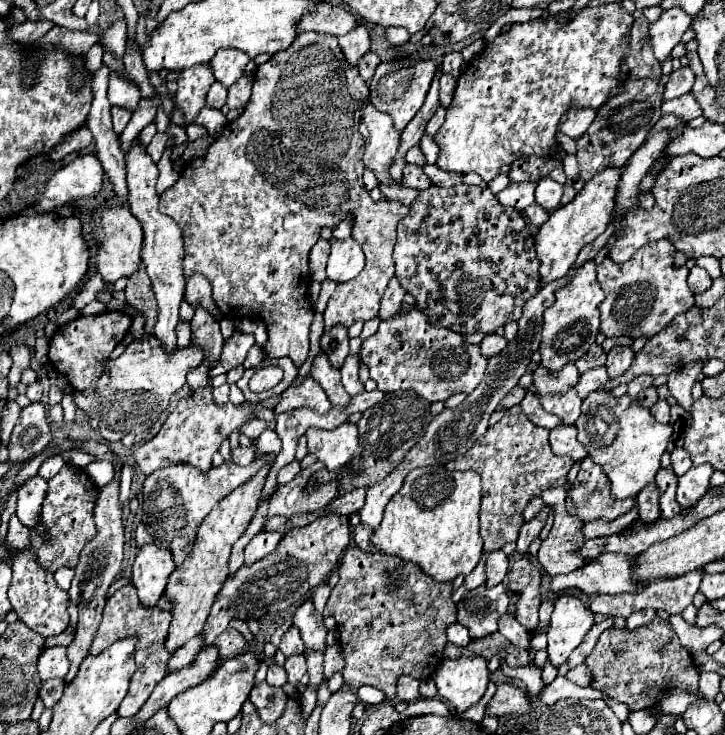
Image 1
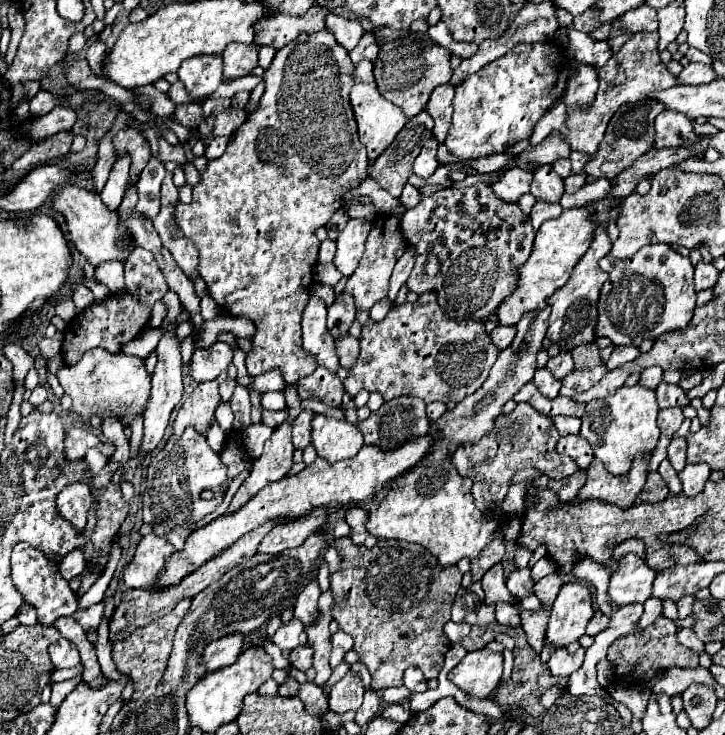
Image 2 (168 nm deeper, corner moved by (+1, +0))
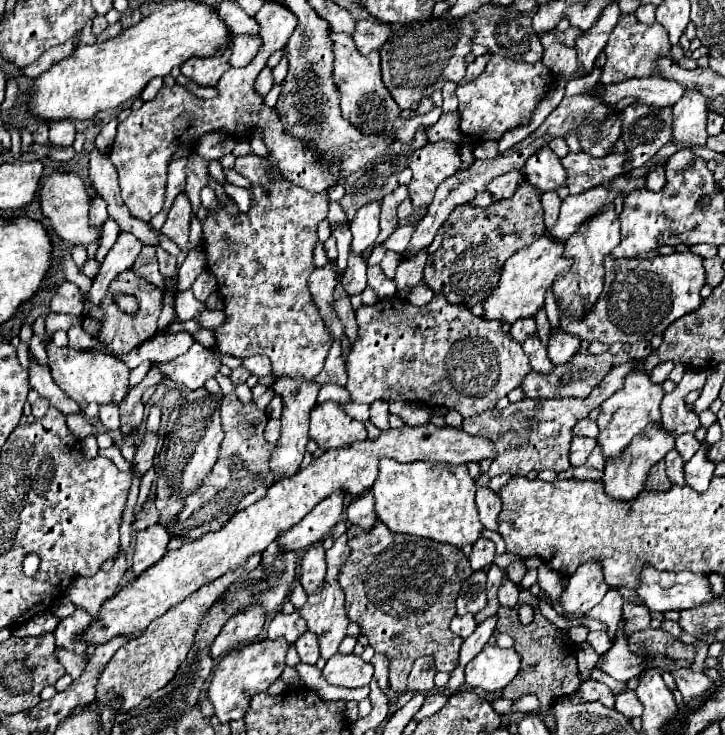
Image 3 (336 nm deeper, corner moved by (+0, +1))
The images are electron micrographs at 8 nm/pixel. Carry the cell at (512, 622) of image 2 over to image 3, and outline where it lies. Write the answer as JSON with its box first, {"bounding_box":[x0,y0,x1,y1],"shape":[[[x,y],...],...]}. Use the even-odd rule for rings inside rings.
{"bounding_box":[498,578,518,608],"shape":[[[504,578],[502,580],[502,586],[500,586],[500,590],[498,590],[498,602],[502,604],[502,606],[508,606],[508,608],[512,608],[512,606],[516,606],[518,604],[518,586],[514,584],[514,582],[510,582],[510,578]]]}

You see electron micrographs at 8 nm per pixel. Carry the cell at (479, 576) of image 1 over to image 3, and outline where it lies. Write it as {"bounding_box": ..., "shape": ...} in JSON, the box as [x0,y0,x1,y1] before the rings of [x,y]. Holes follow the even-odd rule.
{"bounding_box":[470,538,494,570],"shape":[[[478,538],[474,542],[474,550],[470,554],[470,566],[472,570],[488,568],[494,560],[494,542],[488,538]]]}

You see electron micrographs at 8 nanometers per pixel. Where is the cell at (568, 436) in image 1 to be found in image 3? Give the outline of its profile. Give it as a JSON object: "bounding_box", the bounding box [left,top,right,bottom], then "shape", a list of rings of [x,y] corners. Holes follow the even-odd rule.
{"bounding_box":[570,436,596,466],"shape":[[[574,436],[574,440],[572,440],[572,450],[570,450],[570,464],[572,466],[582,466],[586,460],[588,460],[588,456],[590,456],[590,452],[596,448],[596,440],[592,440],[592,438],[584,438],[584,436]]]}

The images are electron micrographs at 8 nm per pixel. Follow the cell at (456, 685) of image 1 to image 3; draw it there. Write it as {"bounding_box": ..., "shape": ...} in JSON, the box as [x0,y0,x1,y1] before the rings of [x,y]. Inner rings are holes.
{"bounding_box":[466,644,520,692],"shape":[[[486,644],[466,666],[466,684],[488,692],[502,690],[520,672],[520,654],[514,648]]]}

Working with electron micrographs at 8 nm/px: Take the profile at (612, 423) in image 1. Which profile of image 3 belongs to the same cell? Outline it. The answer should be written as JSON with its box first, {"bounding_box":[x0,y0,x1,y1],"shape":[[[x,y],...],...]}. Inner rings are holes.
{"bounding_box":[598,370,664,458],"shape":[[[632,370],[626,374],[622,388],[600,406],[602,414],[598,418],[598,426],[600,426],[598,444],[602,446],[602,452],[606,458],[616,458],[618,454],[622,454],[634,436],[638,436],[650,422],[660,420],[662,398],[664,398],[662,386],[654,384],[648,374],[638,370]]]}

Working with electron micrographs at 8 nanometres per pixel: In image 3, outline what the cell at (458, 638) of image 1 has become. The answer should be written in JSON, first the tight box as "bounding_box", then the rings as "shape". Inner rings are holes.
{"bounding_box":[450,614,476,638],"shape":[[[464,614],[464,616],[456,616],[450,624],[450,630],[462,638],[468,638],[474,630],[476,630],[476,620],[472,614]]]}

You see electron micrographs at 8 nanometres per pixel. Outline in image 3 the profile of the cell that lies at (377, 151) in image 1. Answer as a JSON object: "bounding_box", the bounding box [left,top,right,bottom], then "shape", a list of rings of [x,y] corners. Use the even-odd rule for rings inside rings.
{"bounding_box":[330,32,400,132],"shape":[[[330,32],[330,40],[334,42],[334,84],[340,90],[340,108],[342,116],[350,124],[388,124],[384,132],[392,132],[392,122],[400,116],[400,108],[394,102],[392,94],[388,94],[388,88],[382,82],[380,74],[380,54],[370,52],[368,56],[362,56],[350,34]]]}

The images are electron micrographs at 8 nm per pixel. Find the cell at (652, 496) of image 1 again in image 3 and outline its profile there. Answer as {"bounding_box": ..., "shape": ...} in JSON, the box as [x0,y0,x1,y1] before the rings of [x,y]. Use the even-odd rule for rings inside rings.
{"bounding_box":[646,460,672,492],"shape":[[[660,460],[656,466],[652,466],[652,470],[648,472],[648,478],[646,478],[646,490],[660,490],[660,492],[664,492],[664,490],[668,490],[672,486],[672,482],[668,480],[668,476],[666,476],[666,464],[664,464],[664,460]]]}

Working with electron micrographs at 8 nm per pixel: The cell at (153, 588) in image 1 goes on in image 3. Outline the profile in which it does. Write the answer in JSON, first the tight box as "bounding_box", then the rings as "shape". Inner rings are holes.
{"bounding_box":[132,524,170,576],"shape":[[[160,524],[148,526],[146,530],[138,532],[136,548],[134,548],[134,556],[132,556],[132,574],[138,576],[146,568],[156,564],[166,554],[168,542],[170,542],[170,536]]]}

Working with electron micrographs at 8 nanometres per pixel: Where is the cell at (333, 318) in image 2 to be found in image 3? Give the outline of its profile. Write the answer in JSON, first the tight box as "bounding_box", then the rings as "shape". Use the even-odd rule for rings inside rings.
{"bounding_box":[340,252,368,296],"shape":[[[350,252],[350,256],[348,256],[348,270],[342,276],[342,280],[340,280],[350,296],[360,294],[366,288],[366,268],[368,268],[366,256]]]}

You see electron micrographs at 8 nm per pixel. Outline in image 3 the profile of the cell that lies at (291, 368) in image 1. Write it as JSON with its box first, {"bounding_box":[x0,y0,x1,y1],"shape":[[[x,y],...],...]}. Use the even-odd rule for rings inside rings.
{"bounding_box":[314,342,346,386],"shape":[[[334,342],[328,358],[326,358],[326,364],[324,364],[324,370],[314,378],[314,382],[318,382],[320,386],[322,384],[338,384],[338,386],[344,386],[346,384],[346,358],[342,356],[342,346],[340,342]]]}

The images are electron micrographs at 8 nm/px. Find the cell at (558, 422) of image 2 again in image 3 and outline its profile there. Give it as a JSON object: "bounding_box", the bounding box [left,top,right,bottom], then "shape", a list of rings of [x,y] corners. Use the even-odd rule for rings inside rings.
{"bounding_box":[574,418,600,438],"shape":[[[590,418],[580,420],[580,426],[576,426],[576,430],[574,430],[576,436],[588,436],[588,438],[598,438],[598,432],[600,432],[598,424]]]}

